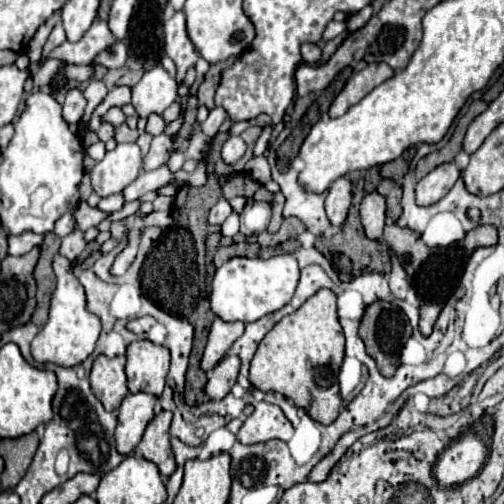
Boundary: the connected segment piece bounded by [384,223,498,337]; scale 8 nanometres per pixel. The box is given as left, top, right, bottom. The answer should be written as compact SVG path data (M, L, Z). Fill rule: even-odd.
M390 223L384 229L384 241L400 257L402 267L406 269L406 273L408 273L408 277L410 277L416 293L418 293L418 299L420 299L420 331L422 331L422 335L428 337L432 333L432 327L434 327L434 323L436 323L436 319L438 319L444 303L456 291L456 287L460 283L460 277L462 277L462 267L466 265L466 261L470 259L470 255L474 253L474 249L496 245L498 243L498 233L496 233L496 227L484 225L484 227L468 231L466 237L464 237L464 241L458 243L456 247L442 249L440 253L432 255L432 249L426 247L426 245L422 245L422 241L416 239L416 233L412 229L402 229L396 223Z

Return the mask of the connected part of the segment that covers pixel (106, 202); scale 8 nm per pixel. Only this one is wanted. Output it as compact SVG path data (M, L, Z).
M112 195L112 197L104 197L100 199L98 203L98 209L100 211L106 211L106 213L114 213L114 211L120 211L124 205L124 195Z

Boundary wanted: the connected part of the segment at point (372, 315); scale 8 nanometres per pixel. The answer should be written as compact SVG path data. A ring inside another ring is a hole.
M374 301L366 307L362 323L360 323L360 339L366 345L366 353L376 361L380 373L384 377L392 377L400 365L400 353L406 345L406 341L412 335L412 327L408 317L402 313L400 307L396 307L390 301Z

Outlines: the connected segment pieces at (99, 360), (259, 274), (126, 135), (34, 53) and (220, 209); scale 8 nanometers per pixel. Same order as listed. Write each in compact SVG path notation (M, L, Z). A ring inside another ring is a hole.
M98 355L92 365L92 373L90 373L92 393L100 399L106 411L116 411L122 399L128 395L124 363L126 357L108 359L104 355Z
M276 255L270 259L232 257L214 273L210 307L222 321L244 321L252 323L260 317L284 307L298 285L300 269L294 255Z
M125 123L119 126L115 133L115 140L120 142L135 142L141 131L131 130Z
M57 11L44 25L42 25L35 33L34 37L28 44L26 54L28 55L30 62L37 62L42 54L42 49L53 29L55 23L58 23L61 19L61 11Z
M222 197L222 199L210 209L210 213L208 213L208 223L210 223L210 225L222 225L230 213L232 213L232 207L230 207L230 203Z

